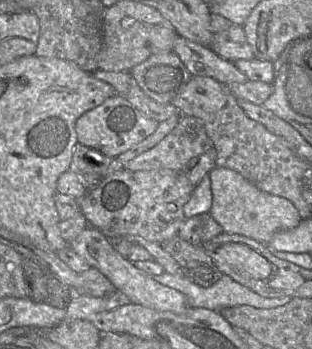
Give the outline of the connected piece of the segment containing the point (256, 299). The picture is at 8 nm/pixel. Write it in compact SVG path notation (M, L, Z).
M164 272L153 277L162 285L183 293L192 308L221 311L227 307L249 305L259 309L269 309L283 306L292 299L287 296L265 298L224 274L216 283L206 288L197 285L183 274Z

